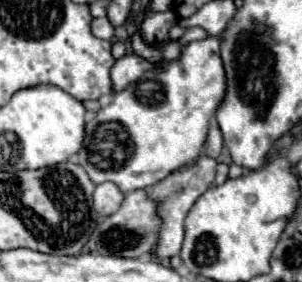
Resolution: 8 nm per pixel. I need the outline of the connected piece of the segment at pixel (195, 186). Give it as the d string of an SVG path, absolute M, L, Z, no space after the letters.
M203 153L195 165L181 167L181 171L173 171L169 177L165 177L163 181L155 183L149 189L149 195L153 195L153 199L161 199L161 203L165 203L165 227L161 229L161 239L155 251L159 257L173 257L179 253L183 243L183 221L189 209L193 207L193 203L213 185L215 171L217 171L217 161Z

